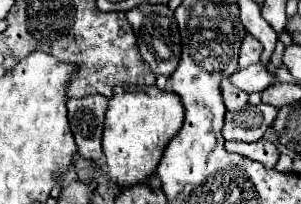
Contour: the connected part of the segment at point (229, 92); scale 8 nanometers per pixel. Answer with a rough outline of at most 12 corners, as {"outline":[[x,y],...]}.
{"outline":[[222,80],[222,96],[228,110],[248,104],[248,94]]}

